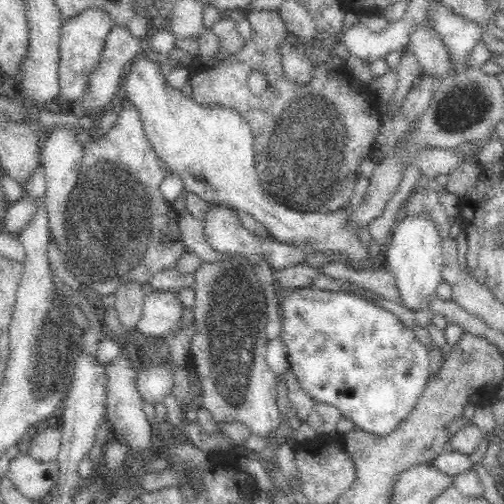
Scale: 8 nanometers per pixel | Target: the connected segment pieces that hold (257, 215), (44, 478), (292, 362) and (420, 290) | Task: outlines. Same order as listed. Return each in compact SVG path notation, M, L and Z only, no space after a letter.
M148 35L141 39L141 49L133 58L125 72L124 90L126 100L130 101L140 113L143 127L149 143L153 146L158 157L160 157L169 168L169 172L178 174L183 181L186 192L198 196L198 201L203 200L212 206L228 206L236 212L250 214L256 222L260 222L269 231L272 240L282 243L294 243L296 245L310 245L316 252L326 250L339 251L349 256L358 265L358 269L376 268L376 263L369 259L370 253L375 253L373 248L365 248L358 239L357 229L349 224L351 214L343 208L336 212L310 211L303 213L289 210L282 204L275 202L271 195L265 191L261 180L255 169L255 158L253 151L253 134L249 122L237 111L214 107L208 108L199 105L191 96L186 96L181 89L168 85L165 75L162 73L161 65L154 62L150 56L143 51L153 52L148 48Z
M23 451L12 459L8 476L16 491L28 500L45 503L57 486L58 462L40 463Z
M316 287L294 289L286 298L280 300L279 310L281 309L282 311L279 312L282 325L279 336L287 348L289 367L294 371L294 375L298 377L300 387L302 387L304 392L315 402L334 406L340 412L341 416L350 418L356 425L356 428L376 436L386 436L386 434L390 434L390 432L395 430L396 426L398 426L402 420L405 420L410 415L410 412L414 410L416 402L418 402L418 398L420 398L420 394L422 394L422 389L426 386L426 382L429 381L431 374L429 365L430 356L428 355L429 350L416 338L413 331L402 323L401 318L398 318L396 314L389 310L384 310L378 306L378 304L374 304L374 302L370 302L370 300L366 300L366 298L363 299L350 293L344 293L342 289L330 291L317 289Z
M406 215L401 222L394 224L393 231L385 268L398 285L398 297L402 306L414 312L426 309L436 297L438 283L442 280L443 238L438 233L438 225L426 215Z

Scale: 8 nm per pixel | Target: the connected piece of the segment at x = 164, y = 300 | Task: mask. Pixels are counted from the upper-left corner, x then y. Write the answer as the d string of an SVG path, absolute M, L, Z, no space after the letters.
M180 288L154 290L147 293L137 330L145 336L166 337L180 324L182 303L178 297Z

